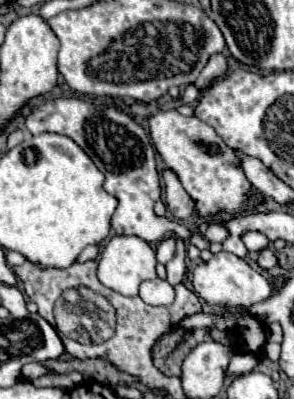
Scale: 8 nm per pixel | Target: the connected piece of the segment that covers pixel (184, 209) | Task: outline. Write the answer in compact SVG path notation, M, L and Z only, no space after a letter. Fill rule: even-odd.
M166 167L162 171L162 179L164 179L164 189L166 189L166 205L168 205L170 213L176 219L188 219L196 211L192 197L184 191L180 179L176 177L176 173L172 169Z

